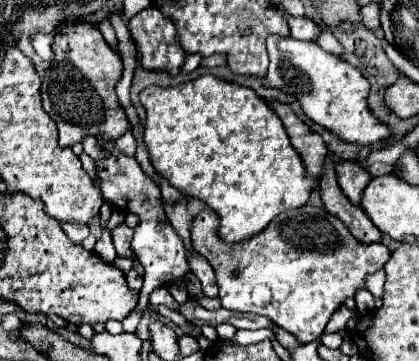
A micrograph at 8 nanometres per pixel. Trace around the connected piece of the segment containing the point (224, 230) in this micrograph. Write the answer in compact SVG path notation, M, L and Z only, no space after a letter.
M207 74L171 88L149 86L139 94L139 102L147 112L145 144L155 170L179 192L197 198L215 210L219 216L217 234L225 242L241 242L251 238L261 232L273 216L299 208L307 202L315 180L305 176L301 156L293 152L277 114L251 88Z

